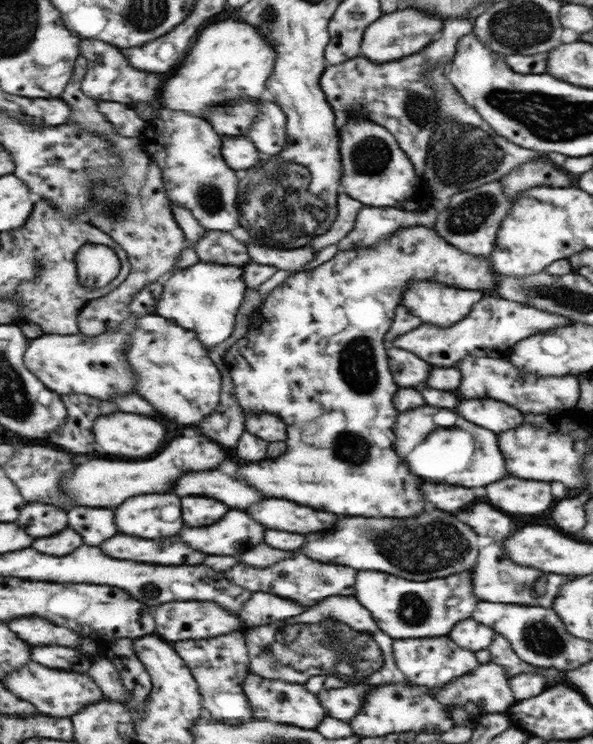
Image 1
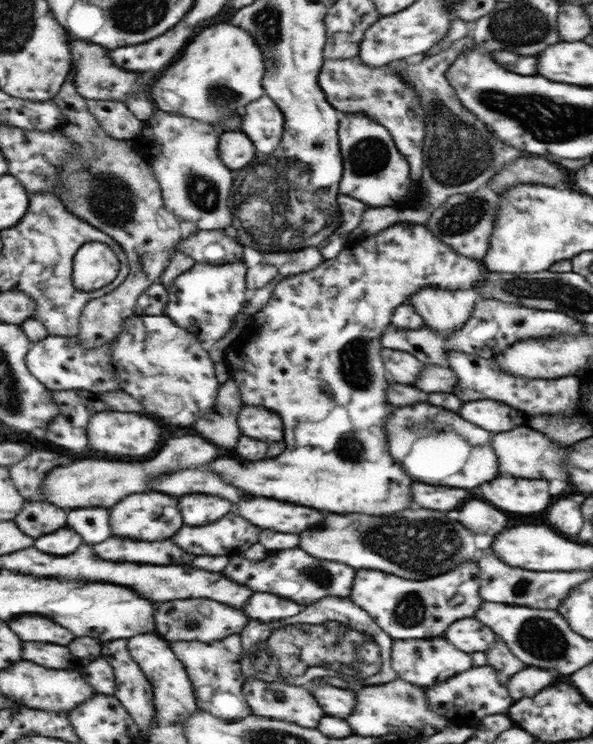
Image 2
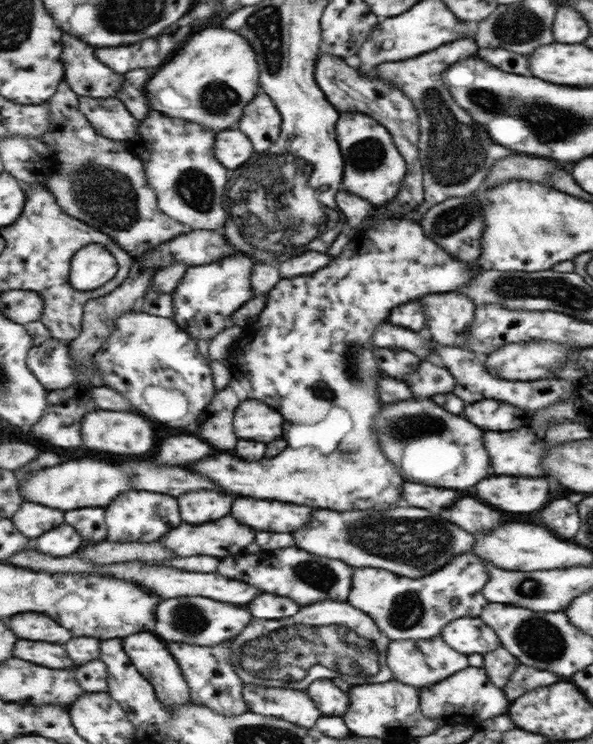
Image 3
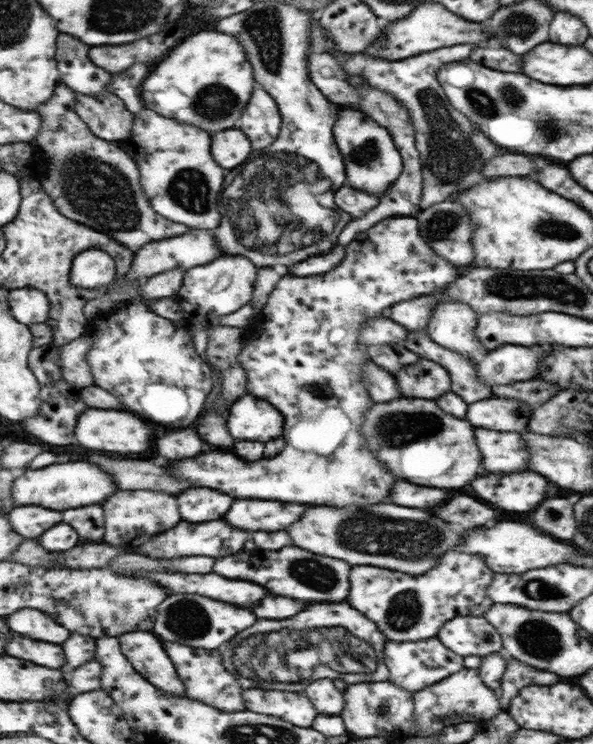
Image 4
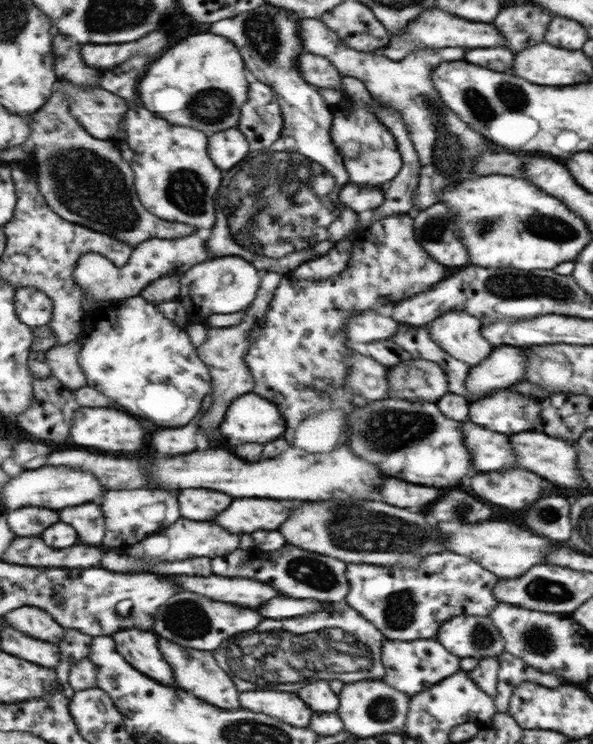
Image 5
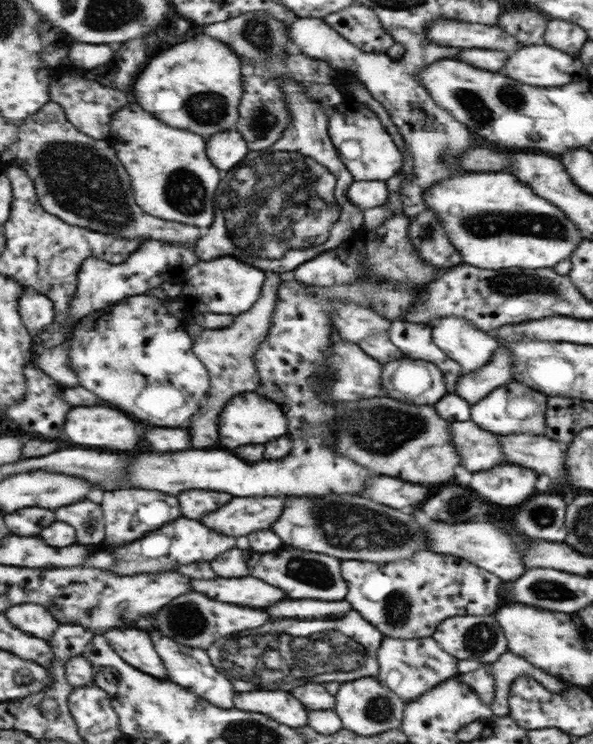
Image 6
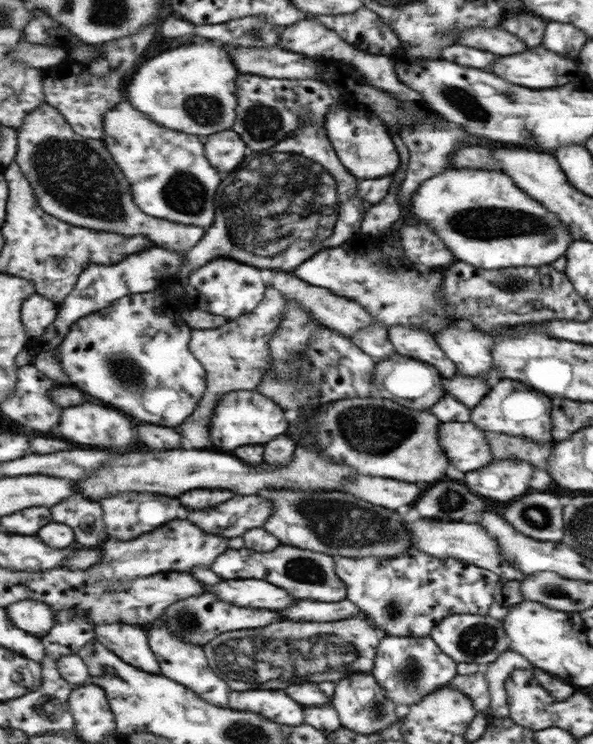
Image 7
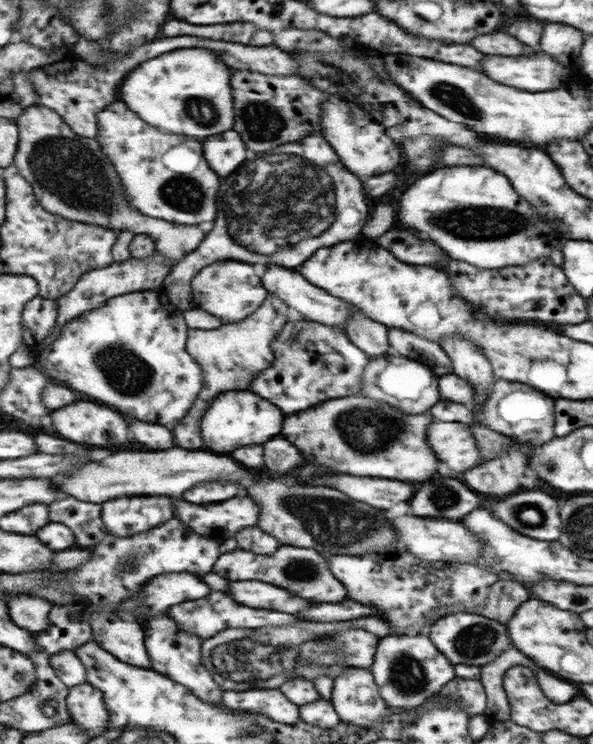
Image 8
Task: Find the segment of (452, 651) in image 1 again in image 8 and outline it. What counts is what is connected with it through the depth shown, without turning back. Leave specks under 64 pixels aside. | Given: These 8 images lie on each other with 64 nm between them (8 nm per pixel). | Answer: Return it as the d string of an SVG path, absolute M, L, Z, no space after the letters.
M426 634L391 635L378 639L368 670L377 683L381 697L394 711L415 710L456 677L455 666Z

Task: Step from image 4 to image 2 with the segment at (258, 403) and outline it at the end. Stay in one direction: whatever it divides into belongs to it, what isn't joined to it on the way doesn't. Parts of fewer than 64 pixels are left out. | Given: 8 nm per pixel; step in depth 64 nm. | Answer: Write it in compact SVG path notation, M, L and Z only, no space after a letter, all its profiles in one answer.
M243 405L239 414L239 428L245 436L263 442L283 440L283 419L280 414L262 406Z

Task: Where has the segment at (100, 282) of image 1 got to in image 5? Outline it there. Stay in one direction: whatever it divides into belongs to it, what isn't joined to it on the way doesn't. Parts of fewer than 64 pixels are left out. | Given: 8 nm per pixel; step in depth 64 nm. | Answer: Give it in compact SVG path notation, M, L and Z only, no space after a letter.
M195 232L195 235L175 240L159 238L147 240L134 248L130 262L123 267L115 266L109 258L98 252L83 254L74 275L78 285L89 293L85 305L99 303L99 306L103 307L104 303L110 301L123 302L125 299L140 296L143 290L158 278L169 275L182 276L193 266L211 259L211 254L207 251L207 239L199 236L199 232L197 234Z

